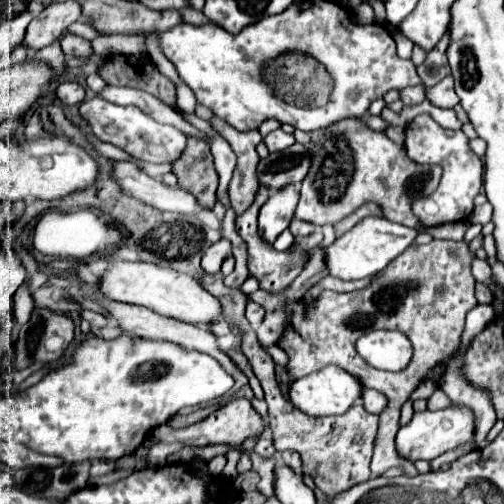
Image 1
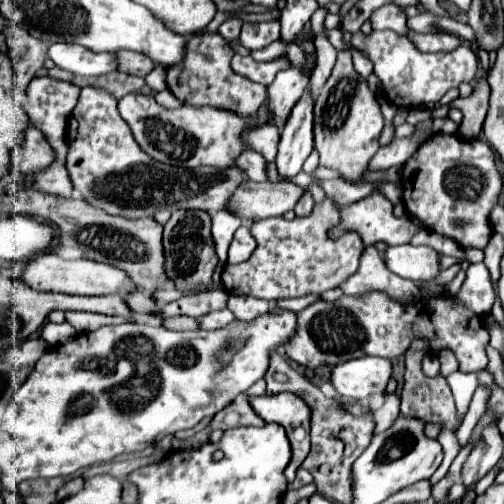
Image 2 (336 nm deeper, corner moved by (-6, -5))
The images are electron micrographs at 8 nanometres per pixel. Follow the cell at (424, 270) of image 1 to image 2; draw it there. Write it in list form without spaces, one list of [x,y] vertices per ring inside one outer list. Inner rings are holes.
[[[367,292],[361,296],[341,296],[335,302],[325,302],[317,300],[309,304],[305,310],[297,312],[297,330],[295,334],[279,346],[279,352],[285,352],[287,358],[293,362],[305,366],[305,368],[319,368],[319,366],[337,366],[341,362],[347,362],[351,358],[361,358],[363,352],[367,356],[381,356],[391,360],[393,364],[399,364],[407,350],[411,348],[413,340],[427,340],[429,342],[429,352],[439,354],[441,350],[451,350],[457,360],[459,360],[459,370],[461,372],[481,372],[487,368],[487,352],[485,348],[489,346],[489,334],[481,322],[481,316],[477,316],[471,308],[467,308],[461,300],[455,296],[439,296],[429,302],[409,302],[403,304],[385,292]]]

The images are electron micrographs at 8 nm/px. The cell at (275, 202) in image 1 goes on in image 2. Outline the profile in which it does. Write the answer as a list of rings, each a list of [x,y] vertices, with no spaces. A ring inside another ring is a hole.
[[[303,94],[281,130],[275,164],[279,174],[287,180],[295,178],[303,170],[305,160],[313,152],[313,100],[315,98],[311,94]]]

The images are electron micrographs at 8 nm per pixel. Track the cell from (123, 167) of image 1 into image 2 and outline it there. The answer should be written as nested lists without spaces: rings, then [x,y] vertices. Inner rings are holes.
[[[35,126],[27,128],[27,138],[23,140],[23,174],[37,174],[47,170],[55,162],[55,150],[43,138],[43,132]]]

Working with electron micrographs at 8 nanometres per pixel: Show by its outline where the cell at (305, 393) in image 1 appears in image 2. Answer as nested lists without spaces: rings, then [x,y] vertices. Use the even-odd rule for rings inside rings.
[[[355,358],[331,370],[331,384],[341,400],[363,402],[371,394],[385,392],[391,372],[391,362],[385,358]]]

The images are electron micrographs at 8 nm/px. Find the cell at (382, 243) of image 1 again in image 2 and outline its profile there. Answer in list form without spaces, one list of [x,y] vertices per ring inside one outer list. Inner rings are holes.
[[[387,246],[383,252],[383,262],[393,274],[413,280],[415,284],[429,282],[439,274],[437,252],[427,246]]]

